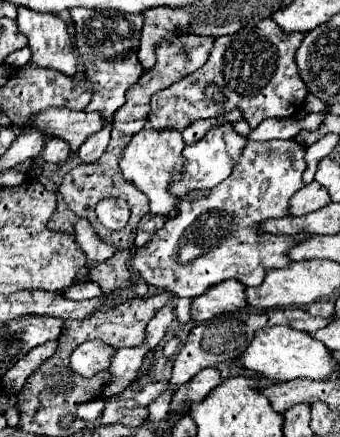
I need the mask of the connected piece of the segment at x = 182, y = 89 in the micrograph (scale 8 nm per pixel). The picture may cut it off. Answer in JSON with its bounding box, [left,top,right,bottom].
[166,19,308,131]

